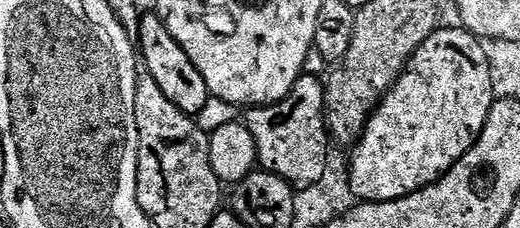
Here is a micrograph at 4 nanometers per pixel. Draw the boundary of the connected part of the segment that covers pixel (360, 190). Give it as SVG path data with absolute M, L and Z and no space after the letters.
M441 29L431 33L411 53L404 72L371 112L362 136L349 154L350 192L363 202L394 201L437 181L473 146L484 127L492 104L492 82L482 41L469 29Z

